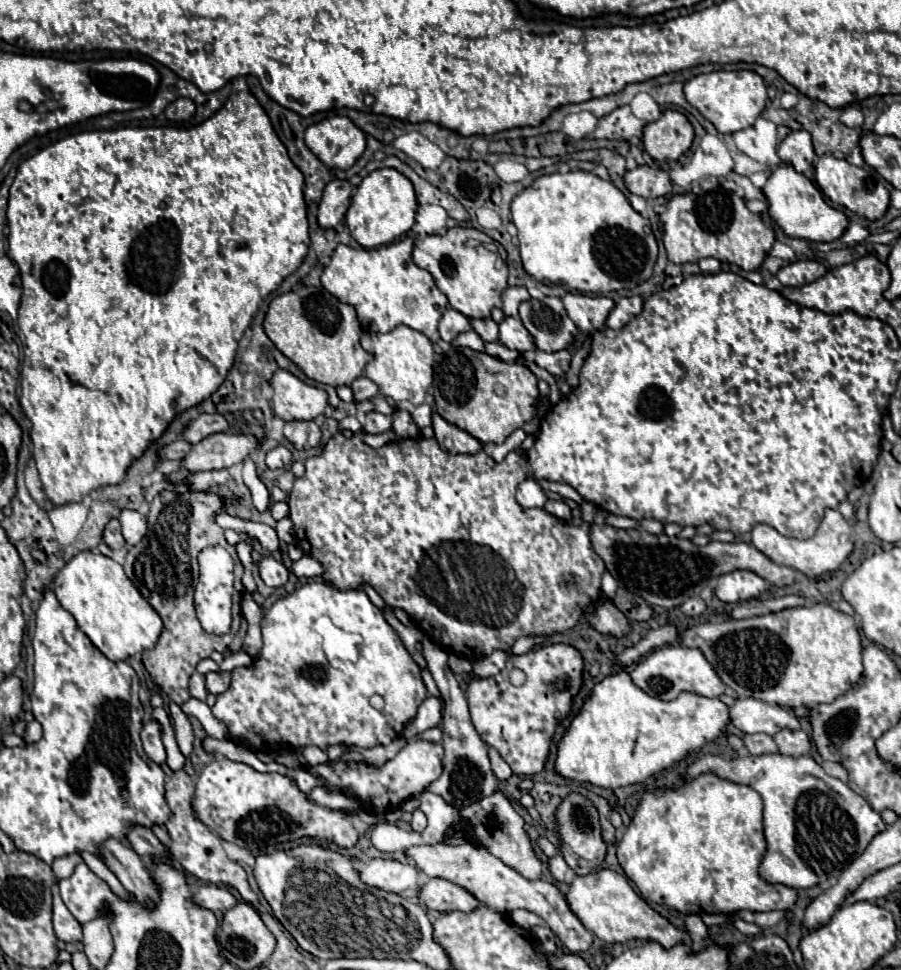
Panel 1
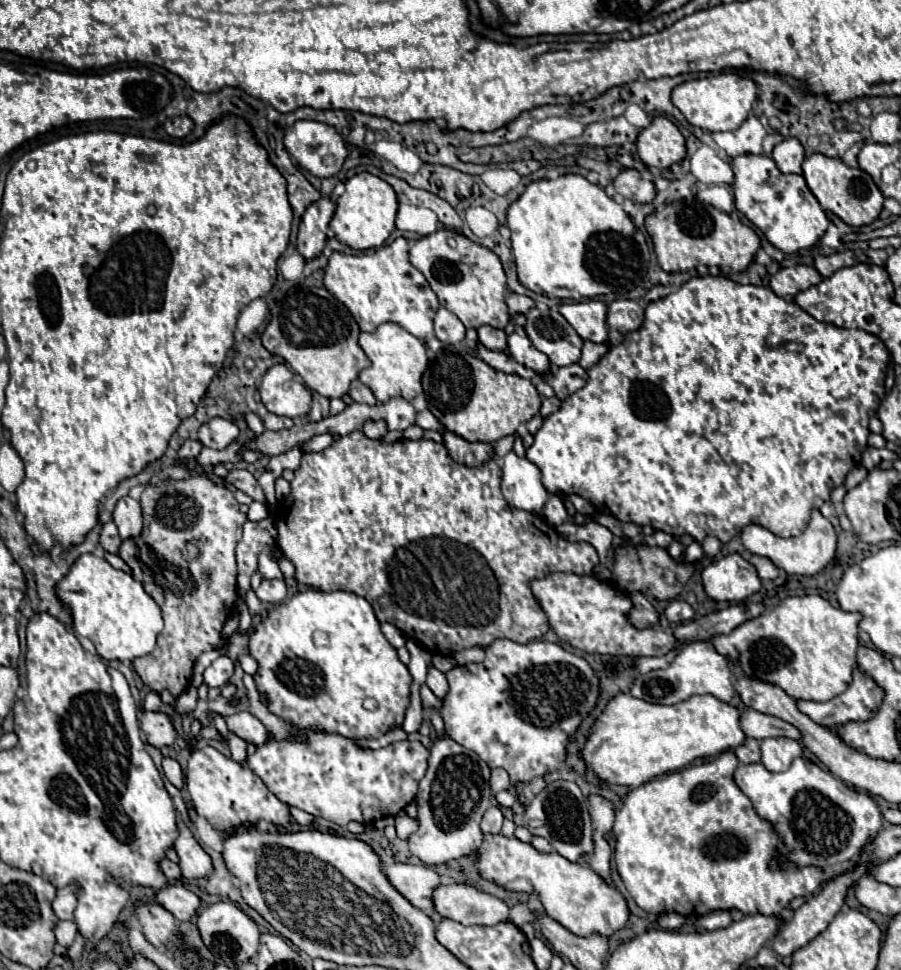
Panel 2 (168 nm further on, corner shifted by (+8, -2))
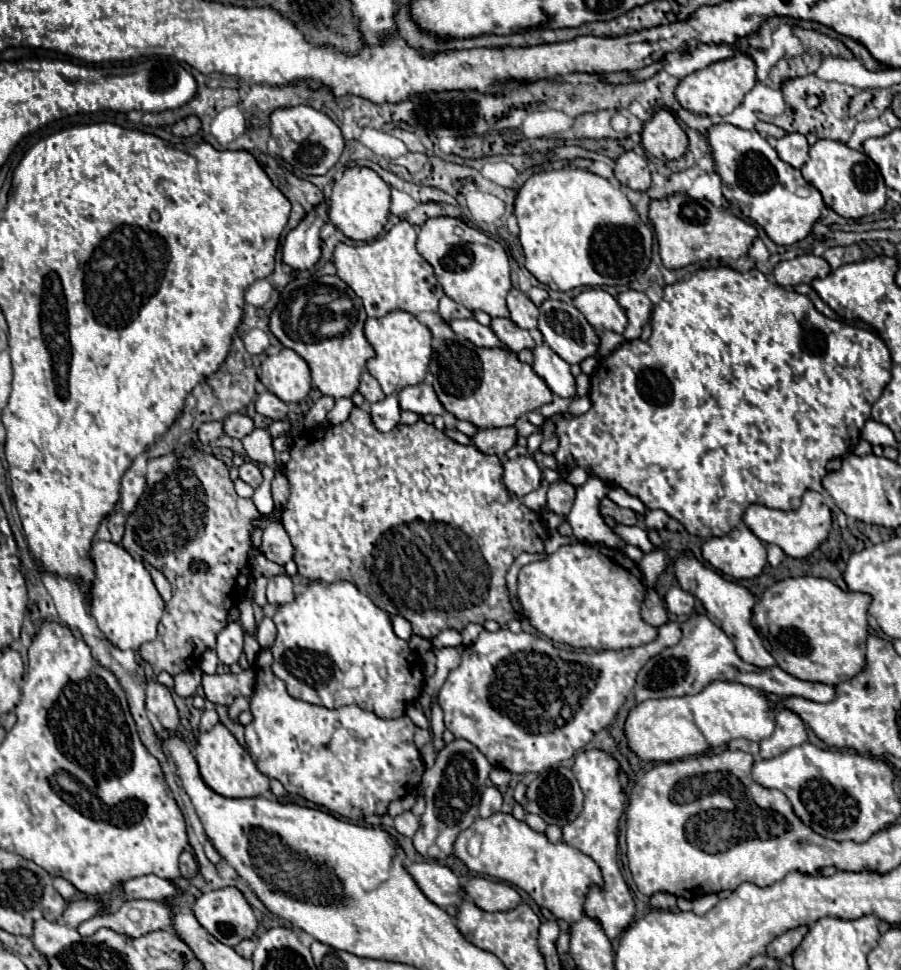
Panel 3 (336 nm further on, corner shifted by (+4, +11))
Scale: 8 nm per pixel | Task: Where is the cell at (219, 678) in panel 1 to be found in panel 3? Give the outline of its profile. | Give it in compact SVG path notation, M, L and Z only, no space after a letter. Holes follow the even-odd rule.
M240 622L228 624L228 626L218 634L216 654L218 654L220 662L226 664L226 666L238 662L242 650L244 650L244 634L242 634Z

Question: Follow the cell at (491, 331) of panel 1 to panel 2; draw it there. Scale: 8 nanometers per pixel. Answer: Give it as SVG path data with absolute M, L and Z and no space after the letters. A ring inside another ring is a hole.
M480 327L478 329L478 341L492 351L506 351L506 333L502 329L494 327Z

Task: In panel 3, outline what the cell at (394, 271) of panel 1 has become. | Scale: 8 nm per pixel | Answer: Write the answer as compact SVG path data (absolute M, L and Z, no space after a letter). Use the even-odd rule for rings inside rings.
M398 222L384 236L366 244L348 246L340 242L334 250L334 264L338 278L362 298L370 318L380 318L390 310L404 310L414 316L420 312L436 312L444 294L432 266L416 252L416 232L410 222Z

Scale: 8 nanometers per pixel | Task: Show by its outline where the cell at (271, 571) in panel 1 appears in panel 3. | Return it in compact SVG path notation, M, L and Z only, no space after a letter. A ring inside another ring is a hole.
M276 574L268 580L266 588L266 598L270 604L286 604L294 600L294 590L292 590L292 580L288 574Z

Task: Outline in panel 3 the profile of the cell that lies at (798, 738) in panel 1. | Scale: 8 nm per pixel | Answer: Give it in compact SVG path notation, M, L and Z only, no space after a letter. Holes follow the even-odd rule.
M780 710L774 714L774 722L776 722L776 730L772 732L772 736L768 736L760 742L760 756L762 758L780 756L786 750L800 746L808 740L806 724L794 712Z

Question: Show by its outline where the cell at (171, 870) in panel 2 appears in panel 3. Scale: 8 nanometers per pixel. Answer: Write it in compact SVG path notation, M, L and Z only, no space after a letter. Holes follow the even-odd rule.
M182 852L180 854L180 872L182 872L182 876L192 878L196 874L196 870L198 870L198 864L196 864L194 856L190 852Z

